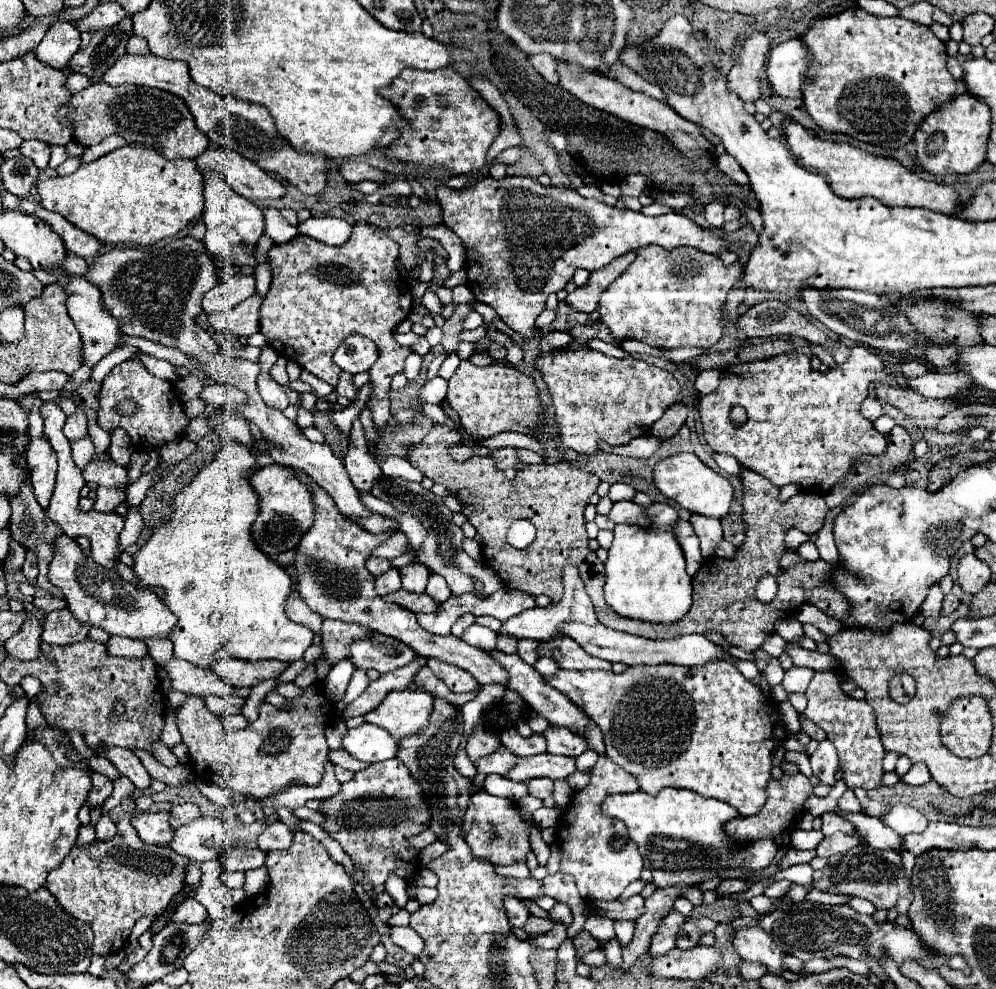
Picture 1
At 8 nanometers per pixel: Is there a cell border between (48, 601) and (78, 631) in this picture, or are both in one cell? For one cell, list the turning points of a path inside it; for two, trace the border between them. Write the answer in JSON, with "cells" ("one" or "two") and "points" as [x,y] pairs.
{"cells":"two","points":[[46,613],[51,613],[57,610],[63,610],[63,608],[68,607]]}

